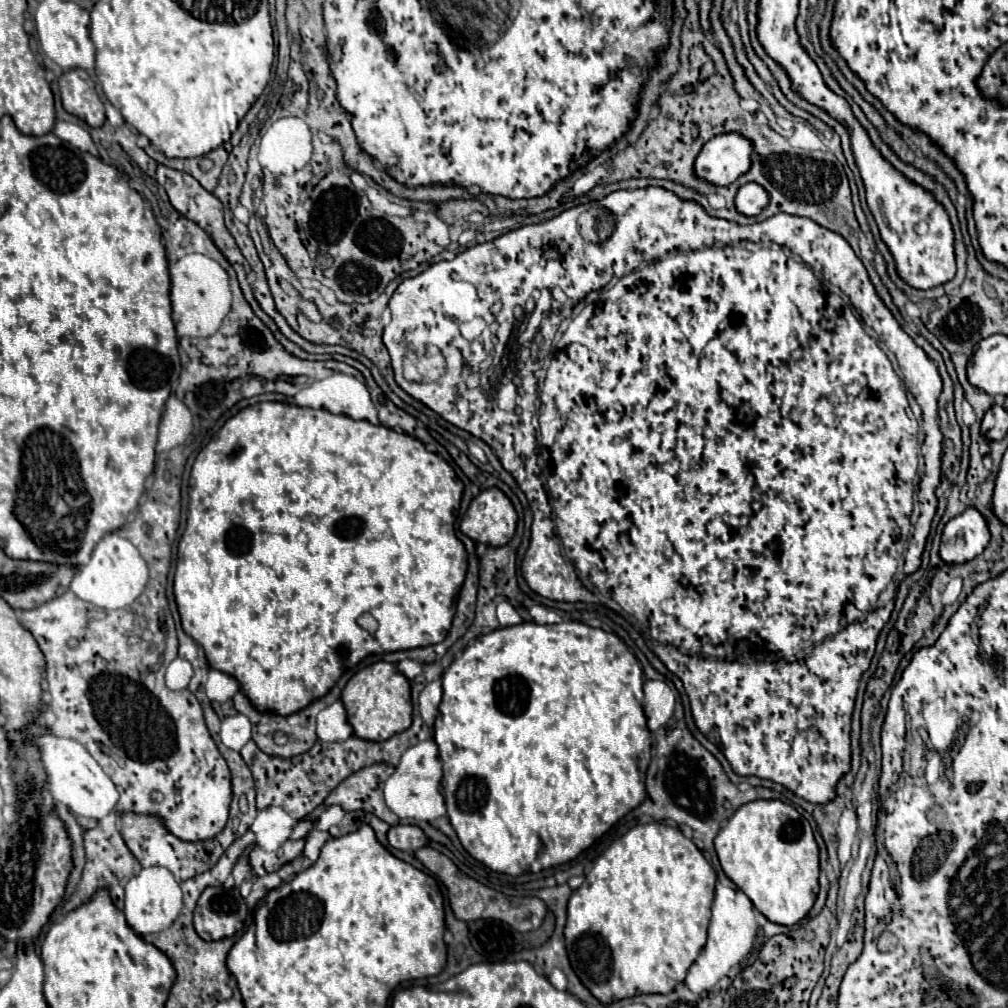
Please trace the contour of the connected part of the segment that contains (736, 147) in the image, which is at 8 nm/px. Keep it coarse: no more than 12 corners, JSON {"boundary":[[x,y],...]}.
{"boundary":[[739,132],[711,138],[697,176],[727,186],[751,168],[753,144]]}

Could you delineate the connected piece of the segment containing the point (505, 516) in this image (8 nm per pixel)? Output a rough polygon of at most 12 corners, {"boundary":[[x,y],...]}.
{"boundary":[[499,488],[475,496],[461,532],[489,546],[515,534],[517,512]]}

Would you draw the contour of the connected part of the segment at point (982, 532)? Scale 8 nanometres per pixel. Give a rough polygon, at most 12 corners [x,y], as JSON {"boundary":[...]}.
{"boundary":[[967,506],[947,522],[939,554],[969,562],[991,534],[983,514]]}

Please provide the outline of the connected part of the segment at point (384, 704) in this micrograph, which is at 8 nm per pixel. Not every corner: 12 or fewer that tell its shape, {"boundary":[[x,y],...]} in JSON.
{"boundary":[[375,662],[345,686],[353,734],[381,742],[411,726],[409,680]]}

